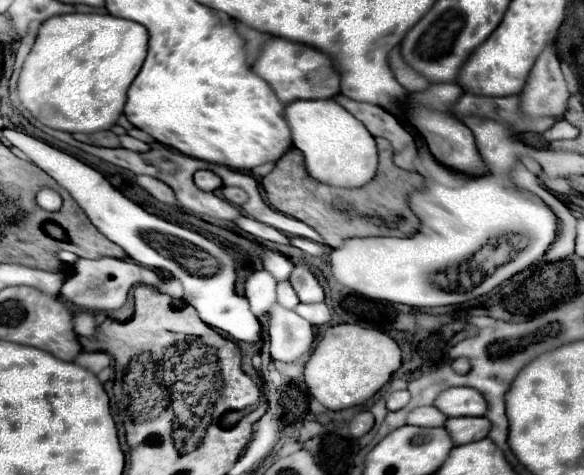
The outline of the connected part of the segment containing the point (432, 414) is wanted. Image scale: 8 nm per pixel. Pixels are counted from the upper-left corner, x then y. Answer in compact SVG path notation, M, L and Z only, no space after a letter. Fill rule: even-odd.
M424 406L424 408L416 408L408 414L408 424L414 424L414 426L444 426L446 422L446 416L434 408L434 406Z

